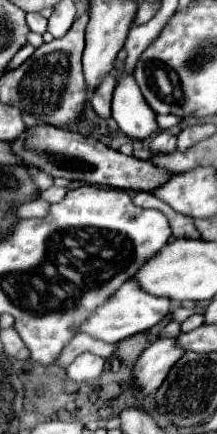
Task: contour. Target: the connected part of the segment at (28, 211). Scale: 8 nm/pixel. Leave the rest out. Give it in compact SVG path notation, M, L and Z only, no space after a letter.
M37 199L37 201L31 201L31 203L25 203L25 205L21 205L19 209L17 209L17 215L21 217L21 219L31 219L31 217L37 217L37 219L41 219L43 215L47 215L49 213L49 203L45 201L45 199Z

